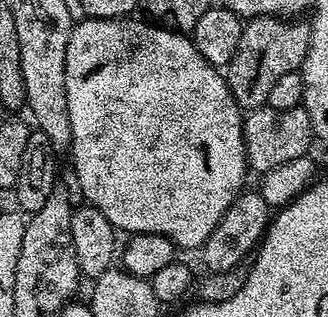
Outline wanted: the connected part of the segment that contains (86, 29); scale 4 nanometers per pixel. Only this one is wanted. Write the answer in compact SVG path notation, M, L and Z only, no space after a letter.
M81 18L73 25L73 33L70 34L67 42L67 114L71 118L71 134L74 139L71 163L79 176L86 201L92 207L99 209L103 218L107 218L114 228L125 234L132 232L163 234L168 236L178 249L190 244L193 250L197 250L204 244L211 230L219 226L231 202L235 202L235 198L240 196L246 187L247 161L243 142L243 109L232 100L233 95L218 65L200 59L197 47L193 45L188 35L171 32L144 19L141 19L142 21L133 19L137 18L119 20Z

